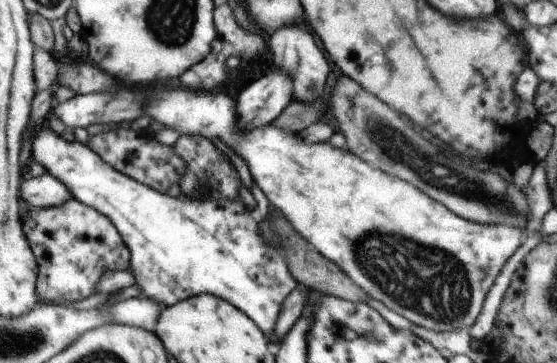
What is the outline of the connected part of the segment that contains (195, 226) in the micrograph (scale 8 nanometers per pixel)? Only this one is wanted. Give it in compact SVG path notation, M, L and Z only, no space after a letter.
M49 127L40 128L35 138L35 162L42 164L48 173L64 182L80 202L106 214L121 231L131 252L129 269L134 272L136 282L142 288L142 298L152 298L165 309L200 294L217 295L243 311L272 345L278 346L279 342L274 338L274 324L283 300L296 288L296 282L288 272L281 250L268 248L258 236L256 226L260 222L251 218L252 210L244 208L240 196L234 200L188 200L176 196L175 192L162 194L122 174L88 145L76 140L67 141L62 133L56 134Z

